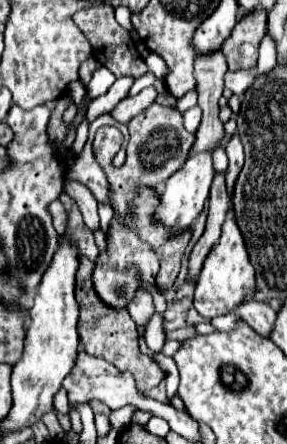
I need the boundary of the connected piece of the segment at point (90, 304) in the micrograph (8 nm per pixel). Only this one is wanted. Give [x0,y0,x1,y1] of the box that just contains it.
[76,255,164,391]

